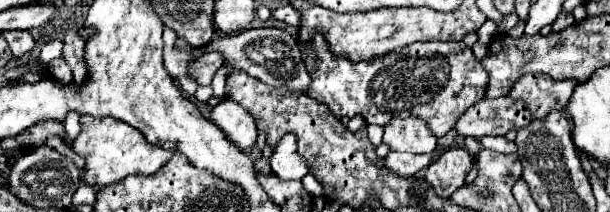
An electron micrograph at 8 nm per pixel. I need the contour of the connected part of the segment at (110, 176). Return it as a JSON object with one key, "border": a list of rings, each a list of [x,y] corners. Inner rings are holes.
{"border":[[[80,116],[80,134],[74,140],[74,152],[78,156],[86,158],[84,182],[88,186],[114,184],[132,174],[154,174],[174,154],[172,150],[164,150],[160,146],[146,142],[146,138],[142,138],[140,130],[134,130],[130,124],[126,124],[118,118],[110,118],[110,116],[106,116],[106,118]]]}

